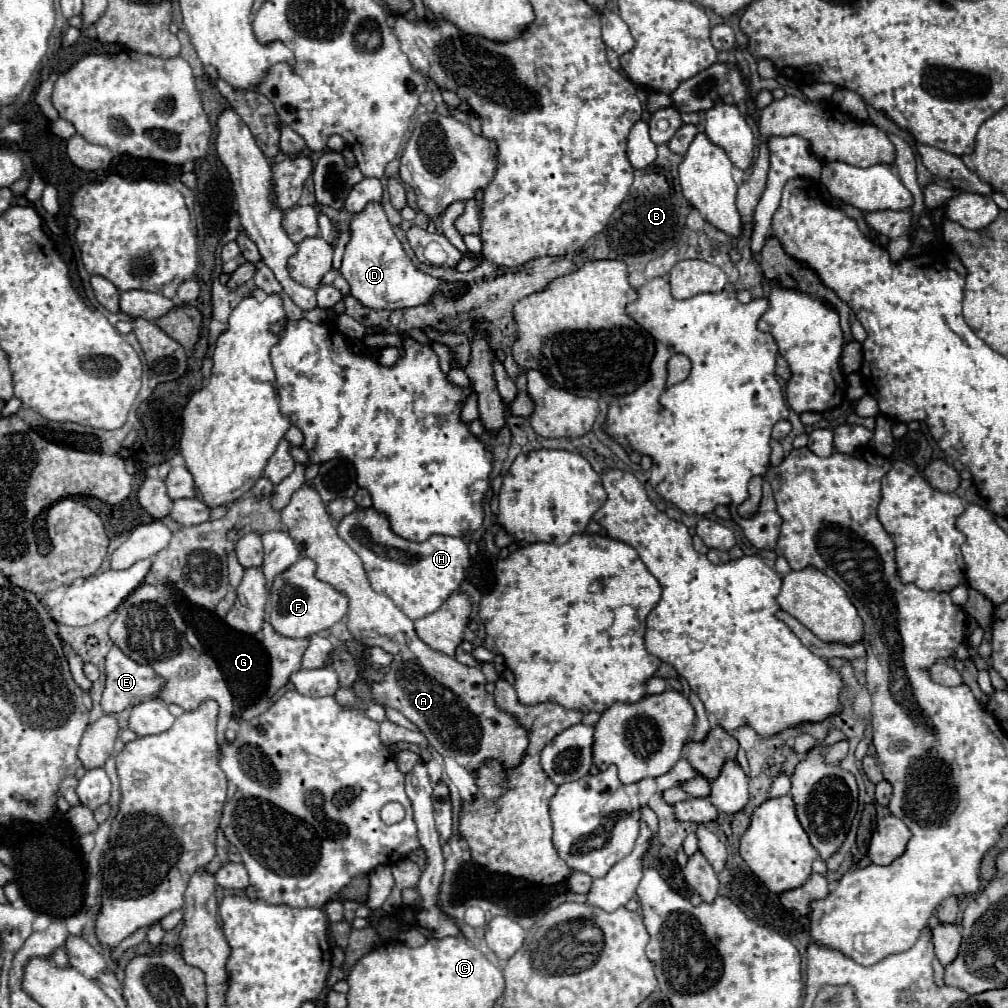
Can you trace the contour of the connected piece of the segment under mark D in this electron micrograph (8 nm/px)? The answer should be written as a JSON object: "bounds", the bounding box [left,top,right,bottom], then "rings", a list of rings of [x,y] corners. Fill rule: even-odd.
{"bounds":[340,204,470,310],"rings":[[[368,204],[368,208],[360,214],[354,216],[352,224],[350,224],[350,232],[352,232],[352,238],[350,242],[346,244],[346,250],[344,250],[344,258],[342,258],[342,266],[340,266],[340,274],[346,278],[346,282],[350,284],[350,294],[366,308],[372,308],[372,310],[402,310],[402,308],[414,308],[414,306],[422,306],[422,304],[430,304],[430,300],[434,298],[434,294],[442,294],[442,296],[448,296],[448,298],[458,298],[462,294],[468,292],[470,284],[466,282],[448,282],[444,278],[434,278],[430,274],[424,274],[420,272],[410,256],[404,252],[400,240],[396,238],[384,210],[380,204]]]}

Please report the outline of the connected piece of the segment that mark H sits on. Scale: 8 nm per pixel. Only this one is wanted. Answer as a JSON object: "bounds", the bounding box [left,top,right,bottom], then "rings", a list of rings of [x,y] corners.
{"bounds":[338,508,472,620],"rings":[[[356,508],[338,524],[338,536],[360,556],[372,588],[394,600],[412,620],[436,612],[448,596],[460,588],[464,572],[472,564],[468,544],[454,536],[430,536],[424,542],[410,542],[392,532],[386,514],[370,508]]]}

